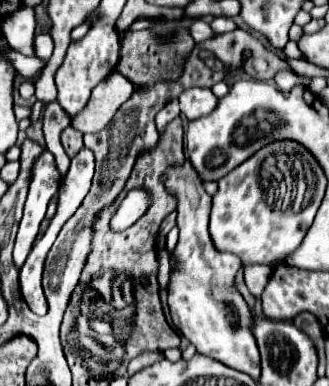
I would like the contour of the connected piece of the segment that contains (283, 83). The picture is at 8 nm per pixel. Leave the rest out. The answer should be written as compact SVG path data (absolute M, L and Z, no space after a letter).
M281 69L281 71L277 71L275 73L275 83L277 83L277 87L283 93L289 93L295 85L303 85L305 89L309 87L309 83L311 83L311 79L307 79L307 77L301 77L301 75L297 75L297 73L293 73L293 71L285 71L285 69Z

